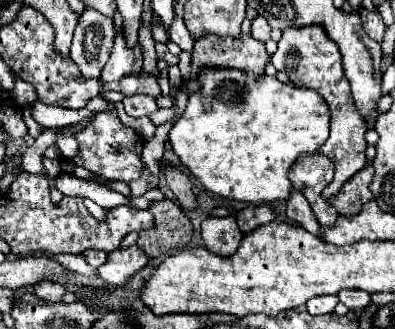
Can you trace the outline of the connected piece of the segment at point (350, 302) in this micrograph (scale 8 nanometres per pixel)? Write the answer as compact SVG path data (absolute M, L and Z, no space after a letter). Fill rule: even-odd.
M341 290L337 296L349 310L363 310L371 302L371 296L365 294L365 290Z

